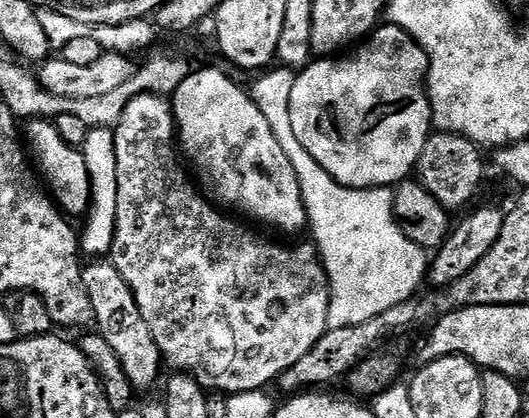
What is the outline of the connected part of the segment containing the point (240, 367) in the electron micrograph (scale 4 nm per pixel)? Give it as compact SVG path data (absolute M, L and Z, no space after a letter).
M141 93L138 97L133 98L127 105L122 119L115 126L116 139L116 155L117 155L117 226L115 227L115 239L111 250L111 260L123 275L123 279L127 279L127 283L131 287L131 291L135 295L135 301L139 303L139 311L143 315L143 323L147 323L147 327L151 327L151 335L155 339L155 343L159 347L164 364L171 367L170 370L176 371L178 374L189 374L198 381L206 391L216 391L232 395L234 393L252 393L261 391L266 388L268 381L276 382L283 371L287 371L295 363L299 363L299 359L303 359L303 355L307 355L307 351L311 351L311 347L315 347L315 343L319 343L319 339L325 334L326 329L330 328L329 324L329 277L325 274L325 267L321 263L321 255L316 244L309 245L276 245L273 241L264 241L257 233L252 233L249 229L240 229L233 221L228 221L215 206L209 205L209 201L193 186L191 178L185 174L185 169L181 166L181 161L177 158L179 155L178 127L174 120L173 106L164 96L157 96L154 93Z

